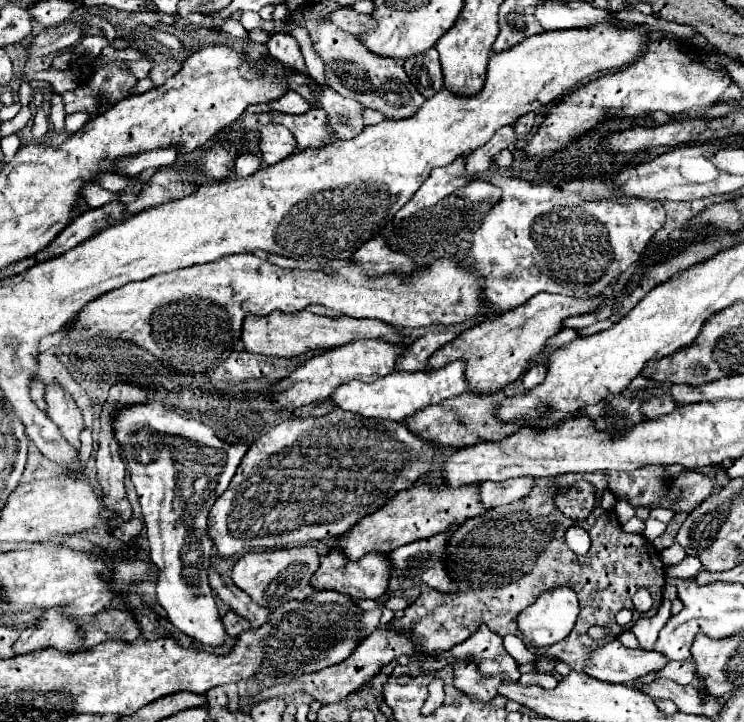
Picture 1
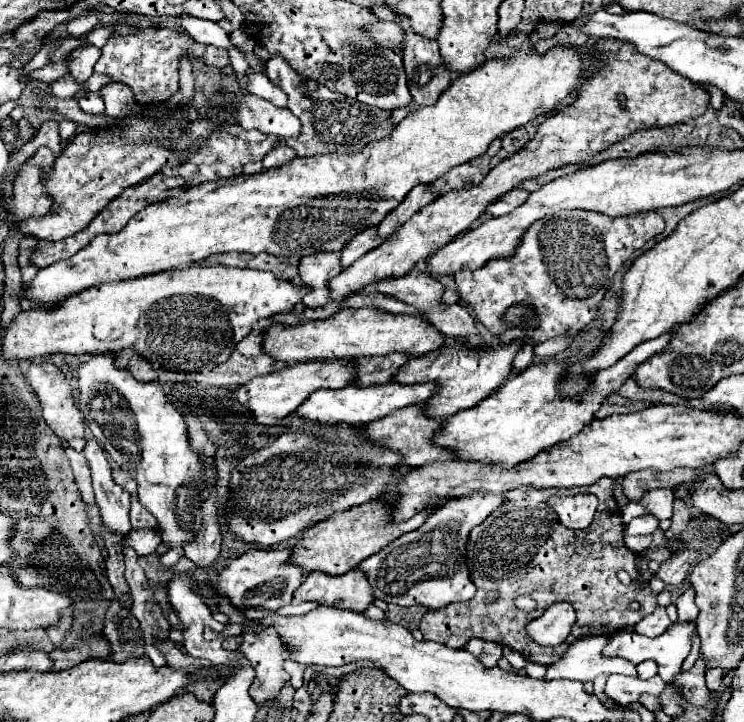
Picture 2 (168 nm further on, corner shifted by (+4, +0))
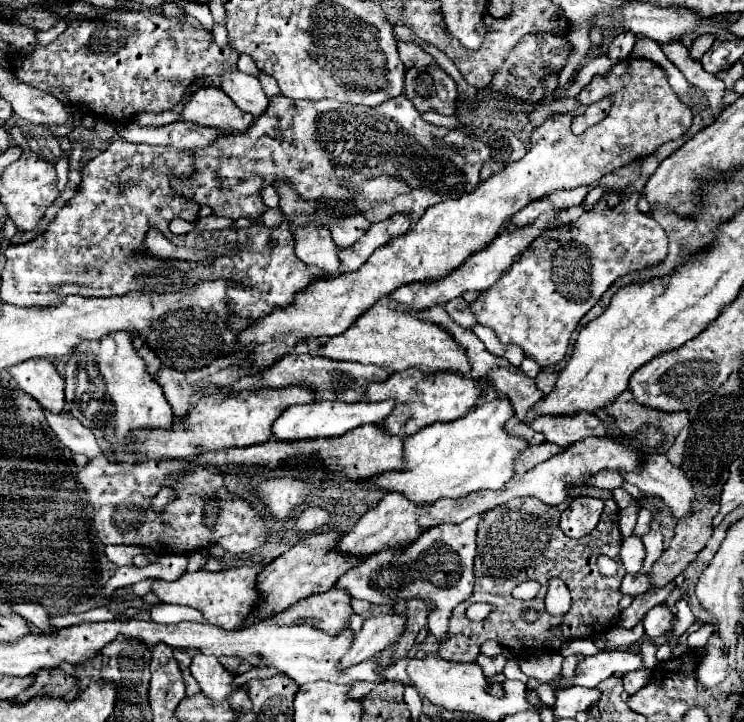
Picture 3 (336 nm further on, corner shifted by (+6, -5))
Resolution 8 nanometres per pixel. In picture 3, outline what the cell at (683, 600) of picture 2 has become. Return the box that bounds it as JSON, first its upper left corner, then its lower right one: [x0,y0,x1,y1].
[642,639,656,669]

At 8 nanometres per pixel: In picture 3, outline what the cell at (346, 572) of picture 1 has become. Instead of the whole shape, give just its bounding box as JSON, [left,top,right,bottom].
[272,587,352,635]

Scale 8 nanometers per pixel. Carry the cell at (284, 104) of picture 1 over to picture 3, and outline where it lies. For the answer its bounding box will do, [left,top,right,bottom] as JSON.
[220,71,268,117]

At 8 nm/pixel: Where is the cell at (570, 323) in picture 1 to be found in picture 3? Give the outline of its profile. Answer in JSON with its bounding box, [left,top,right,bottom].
[470,205,668,369]

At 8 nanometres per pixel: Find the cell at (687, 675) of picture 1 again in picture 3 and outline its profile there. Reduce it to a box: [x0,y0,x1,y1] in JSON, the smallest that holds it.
[688,623,714,649]

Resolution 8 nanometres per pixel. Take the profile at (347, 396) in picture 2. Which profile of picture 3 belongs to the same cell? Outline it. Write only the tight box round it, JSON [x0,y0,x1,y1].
[272,401,394,441]

